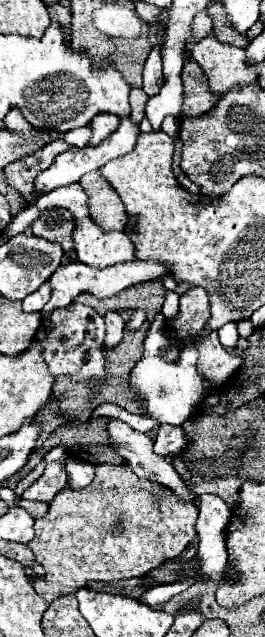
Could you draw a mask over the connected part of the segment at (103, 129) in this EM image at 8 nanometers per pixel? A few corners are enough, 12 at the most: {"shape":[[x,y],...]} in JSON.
{"shape":[[113,114],[91,120],[89,144],[101,144],[119,126]]}

